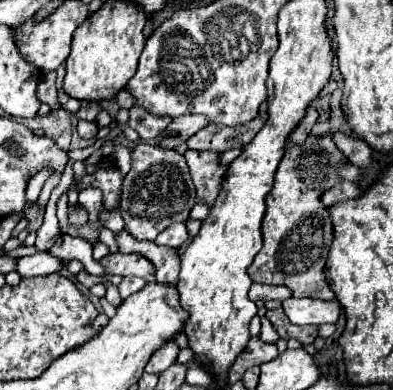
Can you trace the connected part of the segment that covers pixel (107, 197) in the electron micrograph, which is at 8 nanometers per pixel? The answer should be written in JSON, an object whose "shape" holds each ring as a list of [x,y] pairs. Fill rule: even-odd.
{"shape":[[[116,166],[98,168],[96,174],[86,174],[80,182],[72,182],[70,188],[84,190],[84,188],[100,188],[104,194],[104,212],[114,210],[120,200],[120,186],[122,186],[122,172]]]}

